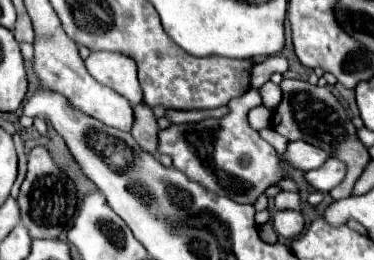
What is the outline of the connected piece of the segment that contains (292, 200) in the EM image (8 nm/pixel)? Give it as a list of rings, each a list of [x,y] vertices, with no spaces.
[[[279,192],[275,196],[277,210],[299,210],[299,194],[297,192]]]

